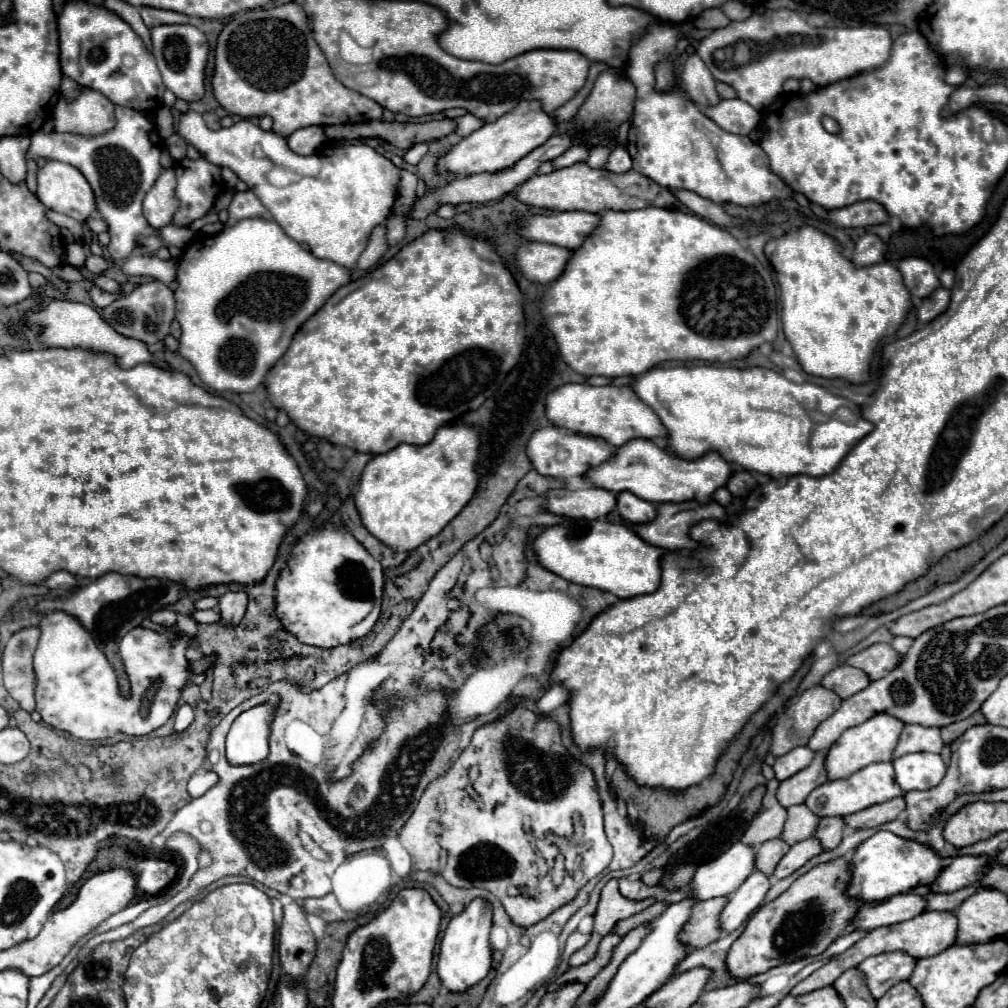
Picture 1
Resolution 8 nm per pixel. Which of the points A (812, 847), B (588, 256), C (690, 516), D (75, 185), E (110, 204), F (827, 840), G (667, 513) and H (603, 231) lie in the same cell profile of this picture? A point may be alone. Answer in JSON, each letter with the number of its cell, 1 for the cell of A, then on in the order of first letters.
{"A":1,"B":2,"C":3,"D":4,"E":5,"F":6,"G":3,"H":2}

